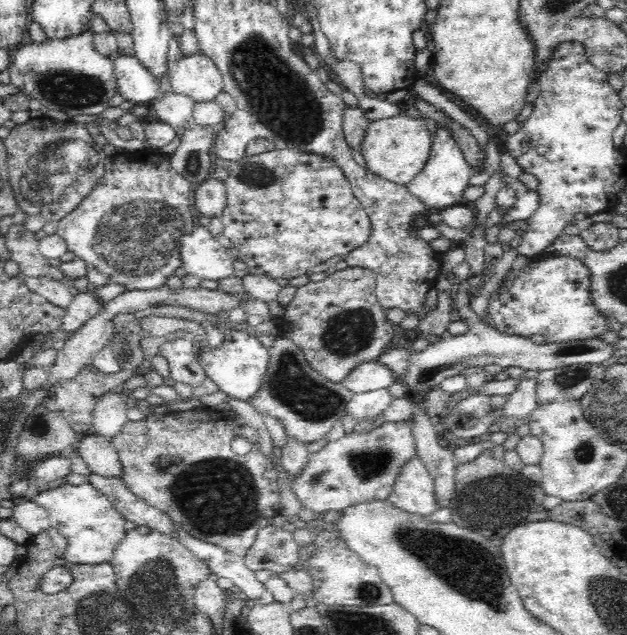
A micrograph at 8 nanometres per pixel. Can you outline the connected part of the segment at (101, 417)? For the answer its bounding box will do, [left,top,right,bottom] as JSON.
[91,391,128,442]

